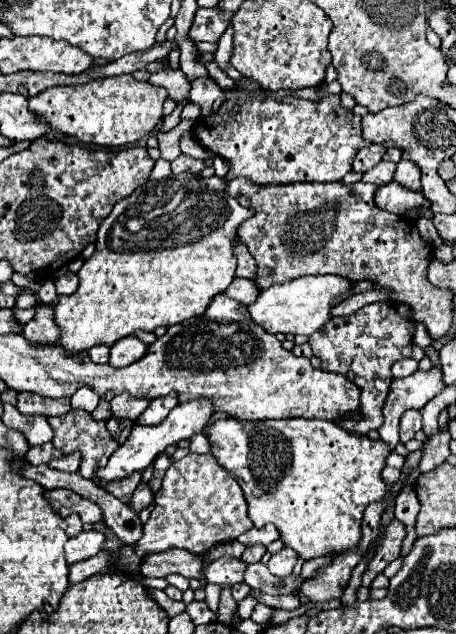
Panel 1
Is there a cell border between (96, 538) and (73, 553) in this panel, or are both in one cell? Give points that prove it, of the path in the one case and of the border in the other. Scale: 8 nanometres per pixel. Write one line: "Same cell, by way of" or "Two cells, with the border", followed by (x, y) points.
Same cell, by way of (86, 551)

